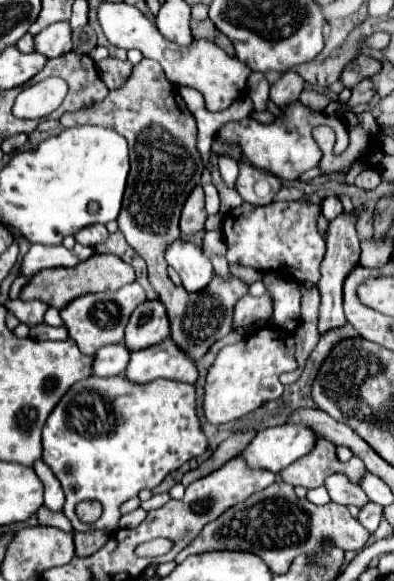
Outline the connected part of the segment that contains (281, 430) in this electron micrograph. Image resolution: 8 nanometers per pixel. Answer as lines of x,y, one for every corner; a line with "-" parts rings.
282,424
260,430
256,438
242,452
250,468
264,468
280,472
294,460
308,454
318,440
318,434
310,426

